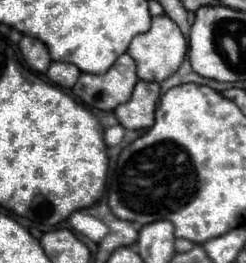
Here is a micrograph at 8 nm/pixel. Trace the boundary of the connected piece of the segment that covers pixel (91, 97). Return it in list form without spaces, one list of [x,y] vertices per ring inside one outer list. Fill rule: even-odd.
[[[124,53],[102,75],[82,73],[82,77],[76,81],[72,91],[78,99],[82,99],[90,107],[102,111],[114,111],[114,107],[130,99],[136,81],[138,77],[136,77],[134,61],[128,53]]]

